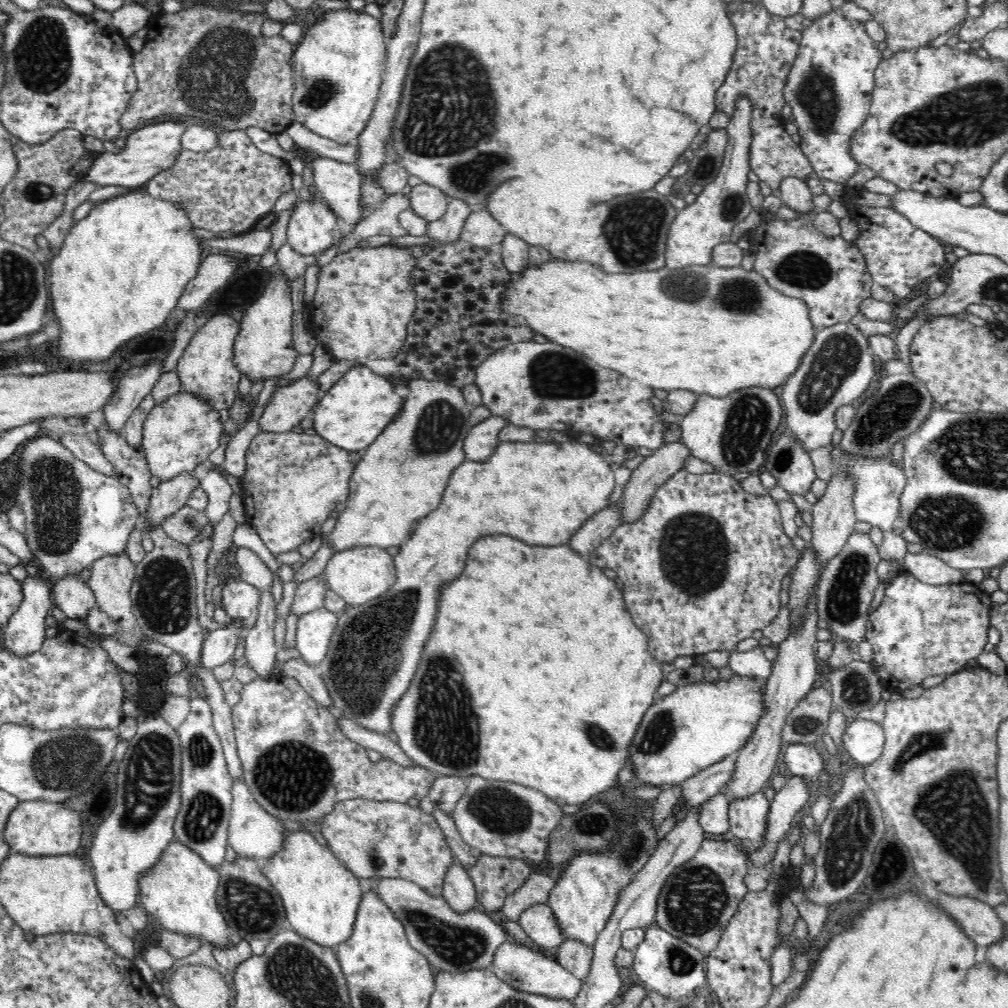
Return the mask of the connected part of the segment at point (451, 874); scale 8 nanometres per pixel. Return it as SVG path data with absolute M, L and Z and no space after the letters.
M457 860L452 861L446 869L443 885L443 897L452 910L464 914L468 910L479 908L475 885L464 866Z

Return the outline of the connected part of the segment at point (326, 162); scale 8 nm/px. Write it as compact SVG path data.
M316 155L311 160L314 168L314 190L340 221L356 224L360 220L357 210L359 176L356 167L349 162L332 160L331 157Z

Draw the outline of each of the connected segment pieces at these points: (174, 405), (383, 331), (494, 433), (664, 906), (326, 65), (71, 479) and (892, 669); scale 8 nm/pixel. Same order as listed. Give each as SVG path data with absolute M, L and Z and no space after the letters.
M180 389L170 394L148 412L142 426L142 447L151 475L160 482L170 480L181 473L192 475L202 462L218 448L221 439L220 415L211 402L196 392Z
M354 248L344 256L335 256L328 266L320 268L318 290L312 302L312 335L316 338L322 351L328 357L338 361L351 361L358 365L366 365L372 360L391 360L402 351L406 343L406 326L414 314L414 304L417 298L414 281L410 270L416 264L416 259L408 248L374 248L360 250Z
M490 415L490 418L482 420L480 424L470 426L468 436L464 438L461 448L466 453L466 459L470 462L484 462L490 458L489 454L497 446L498 432L500 428L508 426L509 422L498 416Z
M705 839L696 854L680 864L660 888L656 900L657 926L707 956L720 943L721 930L745 892L747 874L748 859L740 847L732 841Z
M326 12L318 24L312 26L312 30L304 32L302 44L296 48L294 58L290 58L289 72L292 74L292 93L289 96L289 110L296 115L296 121L308 128L322 138L329 138L338 144L348 144L354 136L357 136L361 130L364 130L366 122L369 120L369 114L372 113L373 102L376 101L378 94L378 84L381 72L384 69L384 56L386 49L386 38L380 34L380 21L364 12Z
M43 435L40 438L30 438L18 458L18 468L22 472L22 480L14 490L14 506L22 506L24 514L26 510L30 512L26 514L28 534L25 542L34 558L38 558L37 565L44 568L50 576L62 578L66 574L80 574L80 577L86 577L98 558L126 551L130 532L139 527L140 522L132 493L118 478L100 474L99 470L80 461L61 442L54 442L54 439Z
M908 572L894 576L888 583L880 606L873 610L866 626L866 639L873 648L873 664L885 688L892 692L904 692L920 685L930 676L942 676L946 672L962 668L980 656L988 644L989 612L994 604L985 591L974 583L931 585L918 580Z

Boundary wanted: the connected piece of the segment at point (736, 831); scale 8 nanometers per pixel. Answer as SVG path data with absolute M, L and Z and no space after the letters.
M756 792L748 798L729 800L729 831L739 840L761 844L767 834L770 801L764 793Z

